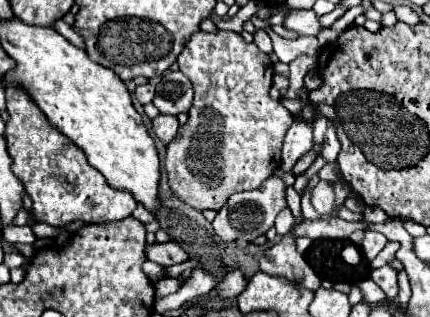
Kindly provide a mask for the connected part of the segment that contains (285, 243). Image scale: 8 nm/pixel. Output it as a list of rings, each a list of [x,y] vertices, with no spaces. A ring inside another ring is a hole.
[[[294,230],[284,234],[278,244],[264,252],[264,256],[260,258],[260,270],[270,276],[282,276],[308,290],[318,290],[320,278],[306,264],[304,256],[296,250],[296,238],[292,234]]]

